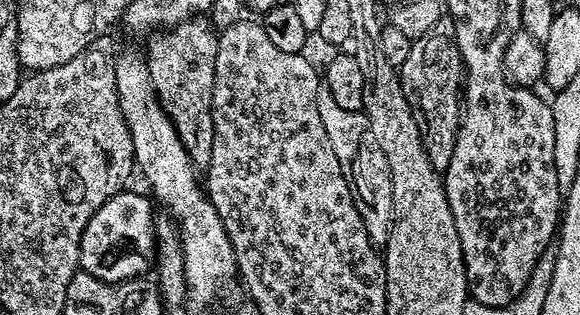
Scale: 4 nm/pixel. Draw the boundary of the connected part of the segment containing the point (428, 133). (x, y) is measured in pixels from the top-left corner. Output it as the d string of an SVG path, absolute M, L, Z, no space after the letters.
M443 16L424 32L424 36L410 43L408 60L400 68L404 96L412 116L420 128L420 136L434 167L446 171L456 148L458 122L462 118L462 87L464 71L462 57L454 39L454 24L449 17Z

